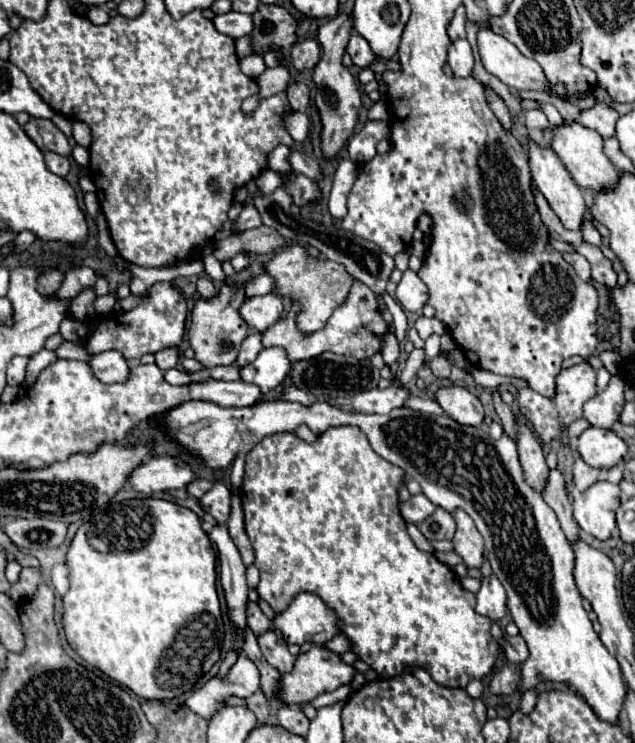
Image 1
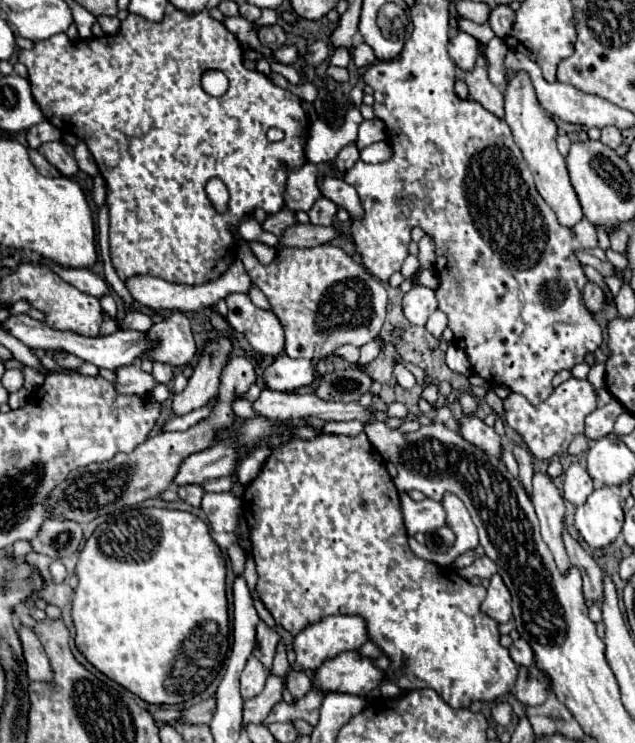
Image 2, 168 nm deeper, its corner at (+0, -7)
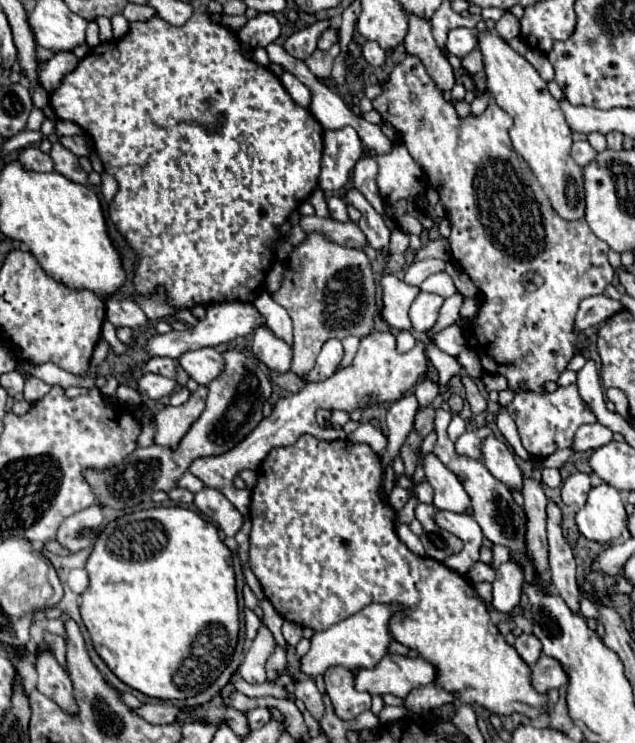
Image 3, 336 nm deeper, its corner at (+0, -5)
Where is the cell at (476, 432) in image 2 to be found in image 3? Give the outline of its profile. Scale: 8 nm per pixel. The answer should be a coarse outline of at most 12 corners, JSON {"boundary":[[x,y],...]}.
{"boundary":[[483,442],[483,464],[511,490],[523,488],[523,474],[505,442]]}

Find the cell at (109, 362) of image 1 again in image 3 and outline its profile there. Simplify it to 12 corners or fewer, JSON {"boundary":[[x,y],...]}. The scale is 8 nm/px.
{"boundary":[[145,374],[137,390],[151,400],[171,396],[177,382],[157,374]]}

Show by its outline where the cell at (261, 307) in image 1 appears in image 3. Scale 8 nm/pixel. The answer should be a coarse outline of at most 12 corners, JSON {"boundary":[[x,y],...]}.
{"boundary":[[269,328],[251,336],[251,352],[273,372],[291,368],[291,346]]}

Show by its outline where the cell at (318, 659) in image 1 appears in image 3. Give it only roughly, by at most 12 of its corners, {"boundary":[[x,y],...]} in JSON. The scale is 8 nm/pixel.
{"boundary":[[387,654],[355,672],[355,688],[405,698],[437,670],[423,658]]}

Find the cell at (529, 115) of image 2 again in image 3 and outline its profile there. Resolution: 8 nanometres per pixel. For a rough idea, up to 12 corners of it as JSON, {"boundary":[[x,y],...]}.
{"boundary":[[477,32],[489,94],[555,212],[585,214],[583,168],[547,82]]}

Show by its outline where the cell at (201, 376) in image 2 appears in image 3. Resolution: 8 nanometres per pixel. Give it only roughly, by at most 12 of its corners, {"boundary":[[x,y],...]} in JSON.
{"boundary":[[199,386],[183,406],[161,408],[155,444],[175,450],[205,410],[207,388]]}

